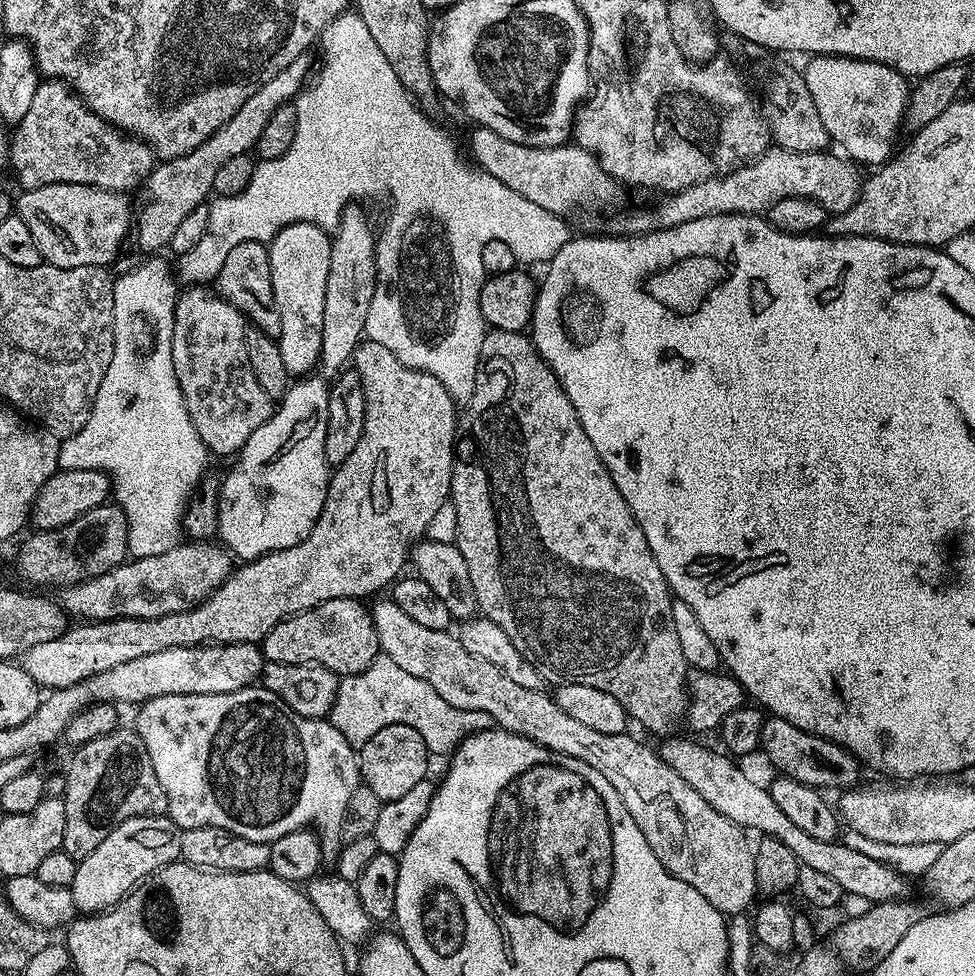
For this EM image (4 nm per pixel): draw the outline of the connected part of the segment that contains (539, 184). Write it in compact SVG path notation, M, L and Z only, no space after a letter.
M473 127L472 152L475 163L484 172L490 173L498 182L522 194L535 205L554 213L556 216L567 217L571 208L608 208L620 196L621 185L613 180L610 173L601 166L593 152L587 152L575 142L560 145L558 148L535 148L518 142L510 142L489 128Z

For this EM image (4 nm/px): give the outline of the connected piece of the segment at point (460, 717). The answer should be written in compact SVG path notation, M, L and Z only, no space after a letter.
M383 654L377 656L376 661L364 672L341 679L330 719L353 746L364 745L367 740L374 738L374 734L378 734L378 730L386 726L414 726L414 730L422 734L433 757L447 757L455 753L466 737L475 732L485 732L494 724L490 714L482 710L458 710L458 706L450 706L450 702L445 702L442 694L438 694L438 690L434 690L430 682L414 678L410 670L402 670L398 662Z

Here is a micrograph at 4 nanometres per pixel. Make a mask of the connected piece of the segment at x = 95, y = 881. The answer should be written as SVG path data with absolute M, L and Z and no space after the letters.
M168 815L163 816L135 816L110 830L106 838L102 838L101 844L91 854L86 854L76 865L74 882L70 885L74 894L77 913L95 914L106 912L127 896L137 884L148 879L153 872L164 868L168 864L175 864L180 860L182 850L181 828L175 824Z

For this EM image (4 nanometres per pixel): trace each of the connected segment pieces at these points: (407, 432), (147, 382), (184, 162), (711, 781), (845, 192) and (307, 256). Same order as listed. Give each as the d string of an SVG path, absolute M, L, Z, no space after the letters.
M365 339L356 348L354 371L360 375L366 394L364 433L354 454L350 454L350 458L331 473L322 514L314 530L301 544L241 563L228 581L197 608L149 620L77 623L58 638L50 638L50 642L40 642L38 646L26 649L18 660L26 674L30 674L41 689L51 690L74 686L74 682L102 674L102 670L176 646L211 643L259 645L274 626L322 602L330 602L334 598L375 597L380 594L375 592L382 591L384 587L385 591L405 571L404 563L409 563L413 545L427 533L434 514L449 503L454 461L457 459L458 405L438 378L406 367L394 358L394 354L390 354L390 350L386 350L386 346L370 339Z
M160 258L145 259L145 264L115 277L116 356L112 371L98 390L96 405L84 429L67 437L60 446L61 469L98 470L112 477L115 503L126 514L128 523L128 554L134 560L166 554L166 550L181 543L182 521L210 461L209 450L194 426L186 394L176 377L178 277L169 261L167 264L156 259Z
M302 55L294 62L290 62L290 66L286 66L286 70L282 70L282 74L270 78L270 82L266 82L266 86L262 86L252 94L242 104L238 114L234 114L234 118L222 125L202 146L198 146L185 156L173 156L157 163L152 170L152 175L146 181L148 201L145 202L141 212L139 209L134 220L134 240L136 236L137 246L142 251L148 252L144 254L159 253L156 252L159 248L167 249L171 245L175 231L182 223L182 218L186 218L186 214L190 214L190 210L205 203L213 195L213 193L211 194L212 187L215 186L220 171L231 160L246 155L248 151L251 153L262 138L262 134L273 116L285 104L293 103L296 97L304 91L306 87L304 75L308 72L308 59L307 55Z
M676 738L665 739L668 741L658 748L660 757L667 762L670 770L686 778L686 782L694 786L694 790L698 790L698 794L702 794L702 798L706 798L710 806L714 806L720 814L730 818L741 828L745 830L753 828L756 834L774 836L780 842L786 842L786 846L794 850L803 867L819 870L829 878L834 878L834 882L842 886L844 893L856 900L881 904L887 900L903 900L909 895L908 884L904 881L905 873L901 869L878 862L878 858L870 858L870 854L861 854L846 842L836 840L822 842L822 838L813 838L811 834L806 834L806 830L796 826L778 806L778 802L774 802L767 787L763 783L760 785L758 781L751 780L736 765L739 763L731 755L723 751L715 752L714 749L707 748L696 740L672 739Z
M779 146L769 147L768 151L764 155L752 161L750 164L743 164L741 168L735 168L732 172L727 172L724 176L715 176L710 178L706 182L700 182L694 186L682 190L681 192L673 192L657 206L653 212L636 212L633 216L624 216L621 220L616 220L612 224L611 231L616 234L643 234L645 232L654 232L657 228L673 228L674 226L682 226L682 222L694 222L694 218L710 218L714 214L734 214L735 212L742 212L745 214L766 214L770 210L770 206L774 206L774 202L782 202L782 198L810 198L816 200L829 214L835 214L838 212L845 212L855 206L856 201L860 198L860 192L862 189L862 175L860 176L861 169L857 167L855 163L849 157L843 154L837 154L835 156L832 150L825 150L823 152L791 152L785 148Z
M316 224L286 226L268 244L274 292L282 314L279 342L289 377L304 378L319 365L323 353L326 288L332 274L333 237Z

